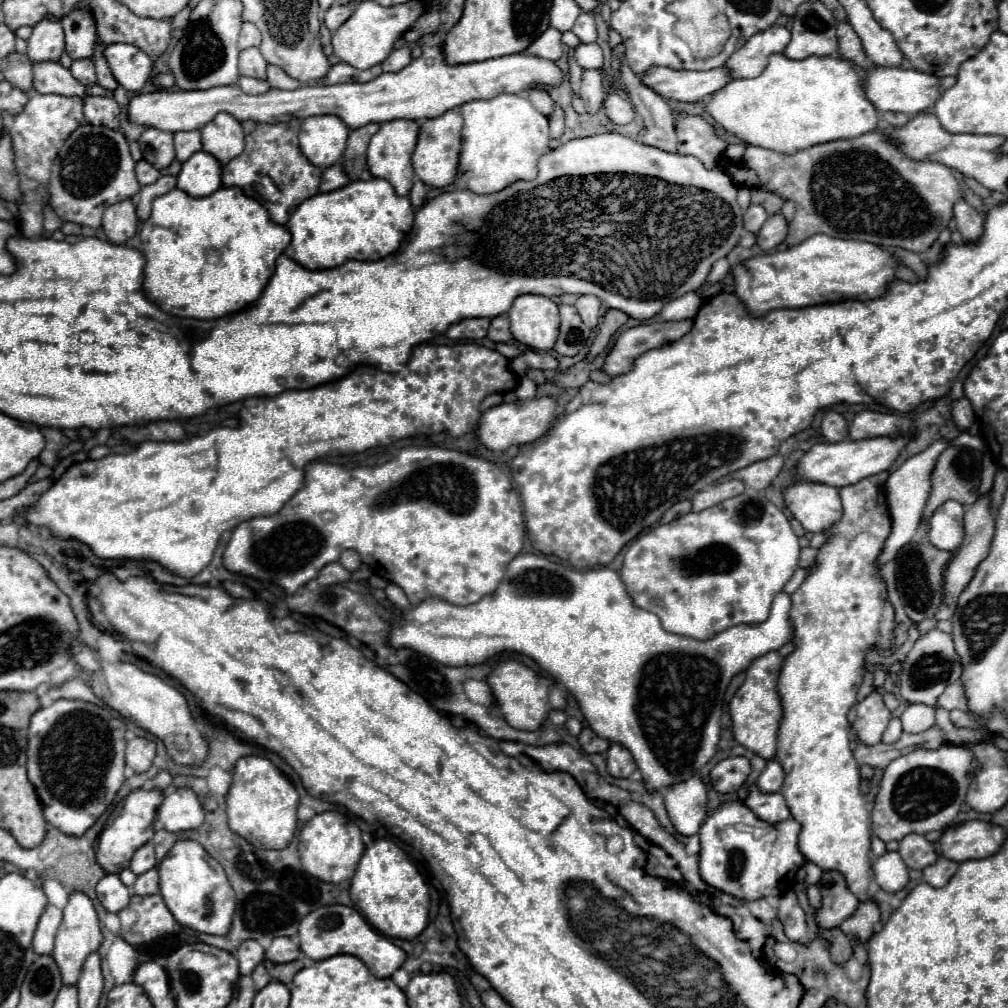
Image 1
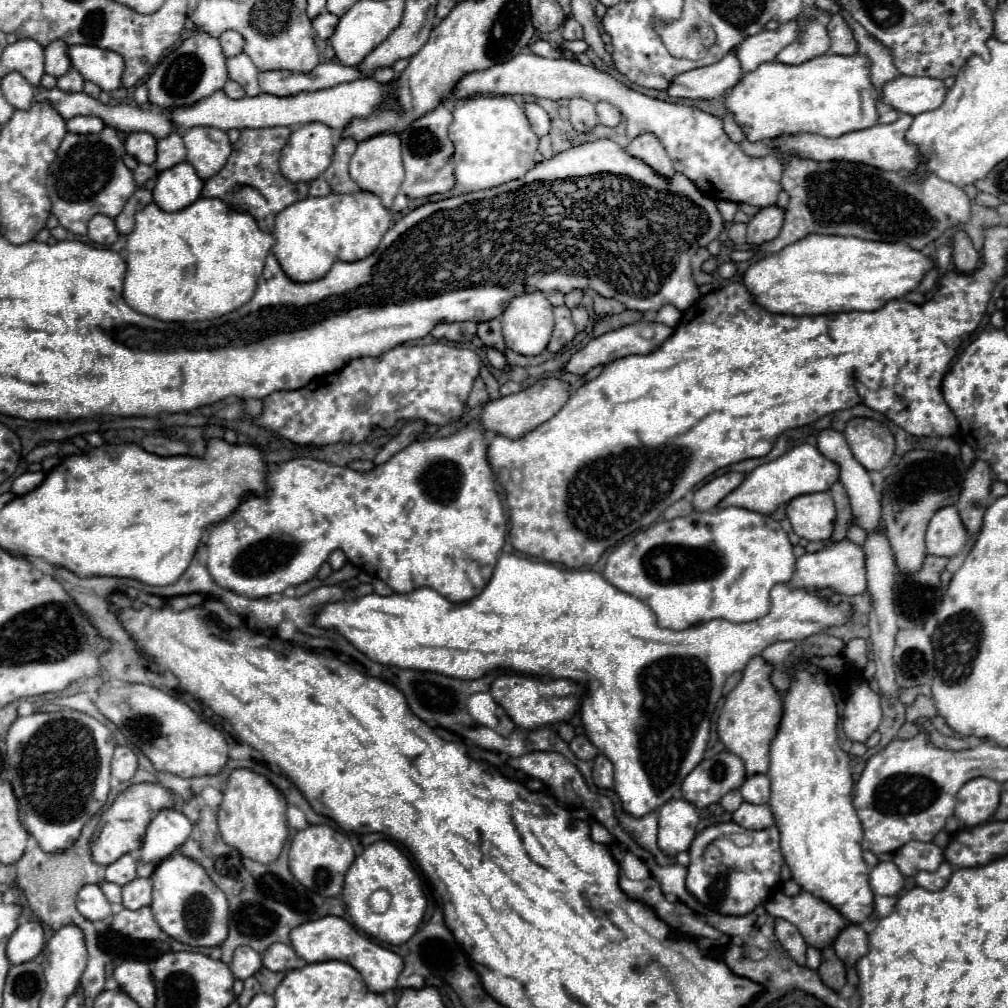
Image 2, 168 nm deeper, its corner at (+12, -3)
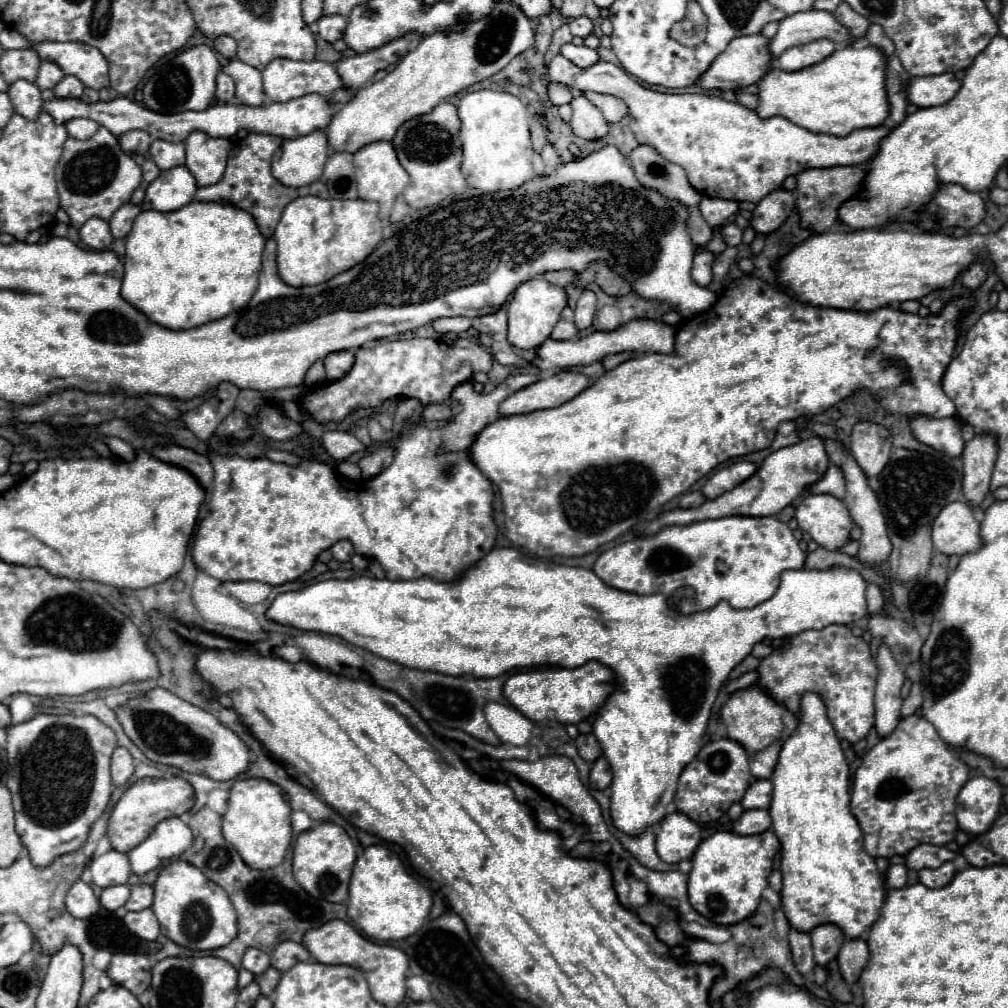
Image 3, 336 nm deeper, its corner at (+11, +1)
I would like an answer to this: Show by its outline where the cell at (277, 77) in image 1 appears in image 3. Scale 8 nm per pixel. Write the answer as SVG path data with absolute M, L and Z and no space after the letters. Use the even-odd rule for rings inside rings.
M275 58L263 68L263 88L271 102L289 102L303 94L331 96L341 86L343 86L343 82L335 70L335 64L329 64L329 62L319 62L319 60L295 62L295 60L287 60L287 58Z

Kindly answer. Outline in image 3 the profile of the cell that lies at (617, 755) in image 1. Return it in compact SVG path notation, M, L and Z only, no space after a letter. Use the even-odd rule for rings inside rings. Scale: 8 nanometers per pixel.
M601 756L591 766L591 786L595 786L597 790L605 790L609 784L611 784L611 768L607 760Z

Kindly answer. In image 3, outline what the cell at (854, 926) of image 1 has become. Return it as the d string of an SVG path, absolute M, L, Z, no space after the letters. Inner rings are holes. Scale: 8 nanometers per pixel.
M861 938L847 940L841 946L837 962L839 962L839 972L847 984L853 984L859 980L861 970L867 966L867 958L869 958L869 948Z

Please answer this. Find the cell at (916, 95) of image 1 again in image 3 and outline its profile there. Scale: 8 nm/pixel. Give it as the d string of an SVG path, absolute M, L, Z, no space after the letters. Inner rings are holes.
M945 72L939 76L911 78L909 88L907 88L907 98L911 104L915 104L919 108L941 106L957 94L959 86L961 86L961 82L951 72Z

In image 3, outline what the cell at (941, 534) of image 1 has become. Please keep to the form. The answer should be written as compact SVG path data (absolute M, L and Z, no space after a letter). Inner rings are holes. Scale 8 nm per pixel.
M965 502L947 504L933 522L933 544L943 554L969 554L981 548L979 522Z

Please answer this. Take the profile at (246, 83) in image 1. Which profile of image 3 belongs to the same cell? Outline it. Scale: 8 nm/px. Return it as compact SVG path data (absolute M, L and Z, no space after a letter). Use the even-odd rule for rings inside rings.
M225 72L217 74L217 92L215 98L223 104L223 102L235 102L235 84L233 78L229 78Z

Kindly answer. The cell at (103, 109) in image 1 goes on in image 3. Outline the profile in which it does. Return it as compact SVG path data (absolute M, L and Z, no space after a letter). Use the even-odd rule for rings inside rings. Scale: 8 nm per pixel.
M73 118L65 124L65 128L67 128L71 138L85 140L85 138L91 138L97 132L99 124L95 120L89 120L89 118Z

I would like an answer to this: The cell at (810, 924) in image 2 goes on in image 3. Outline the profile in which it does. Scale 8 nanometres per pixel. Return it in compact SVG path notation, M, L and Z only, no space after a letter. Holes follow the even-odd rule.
M825 924L825 926L817 926L813 932L809 932L811 940L813 940L813 954L815 954L815 962L819 966L827 966L839 952L843 938L843 932L835 926L835 924Z

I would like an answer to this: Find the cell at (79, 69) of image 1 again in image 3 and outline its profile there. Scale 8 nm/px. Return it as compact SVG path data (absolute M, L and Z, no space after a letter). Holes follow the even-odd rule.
M65 76L65 78L53 88L53 92L55 92L57 98L81 98L81 96L83 96L83 90L85 90L85 86L83 86L81 80L75 78L75 76Z

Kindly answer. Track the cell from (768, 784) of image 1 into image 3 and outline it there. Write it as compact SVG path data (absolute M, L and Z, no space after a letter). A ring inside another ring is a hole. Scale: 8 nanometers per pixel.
M755 780L747 788L747 792L745 792L743 800L741 800L741 806L745 810L753 810L753 808L767 810L769 804L771 804L771 792L773 792L771 780Z

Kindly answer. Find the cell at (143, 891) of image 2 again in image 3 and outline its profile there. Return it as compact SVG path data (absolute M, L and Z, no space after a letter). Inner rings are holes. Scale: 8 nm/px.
M131 886L131 898L127 900L125 908L129 912L139 912L139 910L145 910L153 904L153 888L151 886Z

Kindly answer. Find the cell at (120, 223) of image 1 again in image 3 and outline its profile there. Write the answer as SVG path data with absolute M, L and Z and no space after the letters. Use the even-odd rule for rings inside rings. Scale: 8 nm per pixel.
M101 218L87 220L79 230L81 242L93 250L105 250L113 242L113 236L109 232L109 224Z

